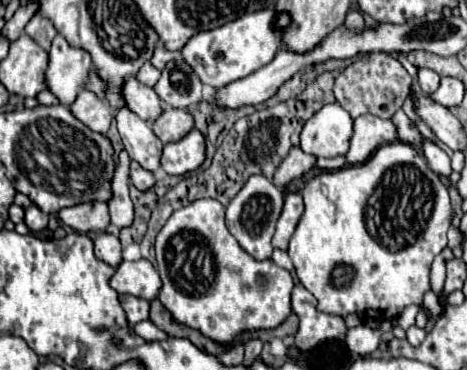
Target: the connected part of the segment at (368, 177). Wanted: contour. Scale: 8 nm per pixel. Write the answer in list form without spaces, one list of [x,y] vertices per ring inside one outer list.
[[[391,142],[381,148],[377,148],[369,160],[363,164],[353,164],[347,168],[331,170],[331,172],[321,172],[319,176],[311,178],[305,188],[303,188],[303,200],[305,200],[305,212],[301,216],[301,222],[297,224],[297,230],[293,232],[293,238],[289,242],[289,256],[295,264],[295,274],[299,282],[317,298],[317,310],[325,314],[337,314],[341,318],[347,318],[349,314],[357,314],[363,320],[375,320],[375,322],[385,322],[393,320],[395,316],[401,314],[403,308],[407,306],[421,306],[423,304],[423,294],[431,290],[429,286],[429,270],[433,258],[447,246],[447,230],[451,226],[451,204],[449,204],[449,192],[445,184],[439,180],[439,176],[429,170],[425,158],[415,150],[413,146],[405,142]]]

